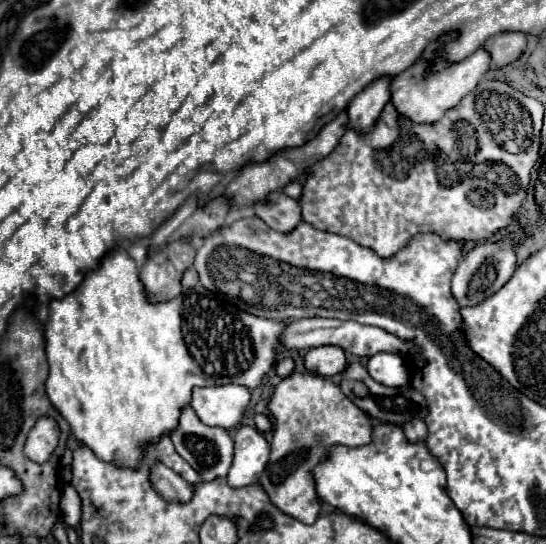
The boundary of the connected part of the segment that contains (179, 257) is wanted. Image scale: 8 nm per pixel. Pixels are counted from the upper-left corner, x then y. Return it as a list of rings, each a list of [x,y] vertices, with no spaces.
[[[189,242],[167,244],[161,252],[149,256],[138,274],[149,302],[167,302],[181,294],[181,276],[193,264],[195,250]]]

